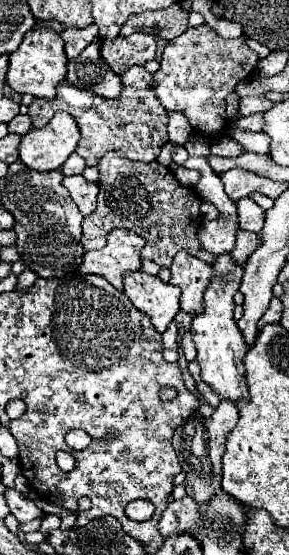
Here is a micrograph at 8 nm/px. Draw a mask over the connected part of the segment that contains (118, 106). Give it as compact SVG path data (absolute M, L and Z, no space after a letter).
M133 67L129 71L131 73L125 73L129 77L121 75L121 79L125 79L125 85L121 95L113 101L89 91L81 91L69 81L61 81L57 85L55 99L33 99L33 103L29 105L33 127L43 127L57 111L67 111L79 125L81 139L77 145L77 155L81 155L87 165L97 165L107 151L123 151L131 161L155 161L161 145L169 141L167 111L161 107L157 95L153 95L153 75L145 67Z

